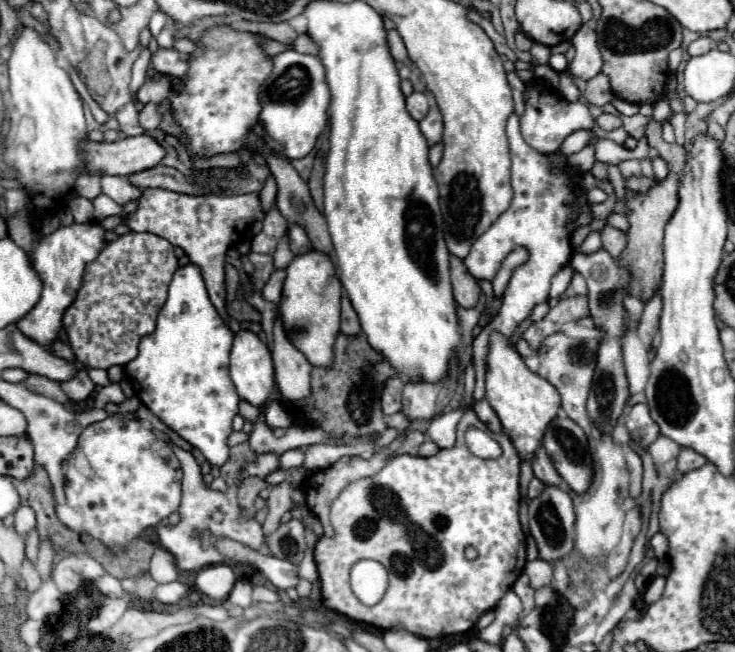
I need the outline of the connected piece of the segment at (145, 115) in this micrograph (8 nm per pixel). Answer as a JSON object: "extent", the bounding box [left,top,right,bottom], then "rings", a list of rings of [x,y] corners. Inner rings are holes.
{"extent":[139,102,163,130],"rings":[[[149,102],[145,104],[145,108],[141,110],[139,114],[139,122],[145,130],[153,130],[161,124],[163,120],[163,114],[161,114],[161,104],[155,104],[155,102]]]}

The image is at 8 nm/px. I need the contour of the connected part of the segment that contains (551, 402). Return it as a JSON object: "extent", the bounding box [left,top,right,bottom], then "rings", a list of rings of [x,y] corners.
{"extent":[487,334,561,462],"rings":[[[491,334],[491,348],[487,356],[487,402],[497,412],[503,432],[511,438],[519,452],[521,462],[533,462],[533,450],[541,446],[541,434],[545,434],[549,422],[557,418],[561,396],[557,388],[545,378],[533,374],[521,360],[515,348],[501,334]]]}

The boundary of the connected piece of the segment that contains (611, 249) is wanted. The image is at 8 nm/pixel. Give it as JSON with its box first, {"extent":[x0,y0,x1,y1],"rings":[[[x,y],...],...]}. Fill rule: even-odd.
{"extent":[601,226,623,256],"rings":[[[605,226],[603,230],[601,230],[601,240],[603,240],[603,248],[611,254],[611,256],[617,256],[617,236],[619,234],[623,234],[619,228],[615,228],[615,226]]]}

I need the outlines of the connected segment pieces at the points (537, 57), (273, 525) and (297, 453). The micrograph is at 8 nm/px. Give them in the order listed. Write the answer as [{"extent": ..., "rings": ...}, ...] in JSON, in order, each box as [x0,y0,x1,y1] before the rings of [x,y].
[{"extent":[531,42,549,64],"rings":[[[535,42],[533,48],[531,48],[531,54],[533,54],[533,62],[535,64],[547,64],[549,62],[549,50],[545,48],[545,44]]]},{"extent":[263,482,293,536],"rings":[[[281,482],[281,484],[273,486],[269,500],[267,500],[269,512],[267,512],[267,518],[265,518],[265,524],[263,524],[265,536],[273,534],[273,530],[277,530],[279,524],[281,524],[281,516],[293,508],[291,494],[293,494],[293,488],[291,488],[289,482]]]},{"extent":[281,448,305,470],"rings":[[[299,448],[287,450],[287,452],[281,456],[281,468],[287,470],[287,468],[293,468],[293,466],[301,466],[303,460],[305,460],[303,450],[299,450]]]}]

